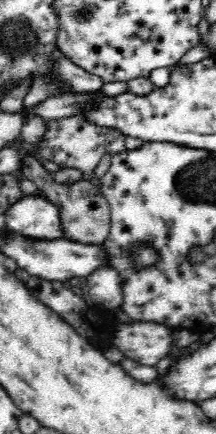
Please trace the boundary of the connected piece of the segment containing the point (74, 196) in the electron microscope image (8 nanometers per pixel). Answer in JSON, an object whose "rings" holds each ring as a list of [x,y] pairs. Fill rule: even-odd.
{"rings":[[[33,157],[23,160],[21,172],[39,189],[40,195],[57,207],[63,239],[95,246],[95,244],[102,244],[107,238],[110,231],[110,206],[99,182],[85,178],[76,182],[56,182]]]}

